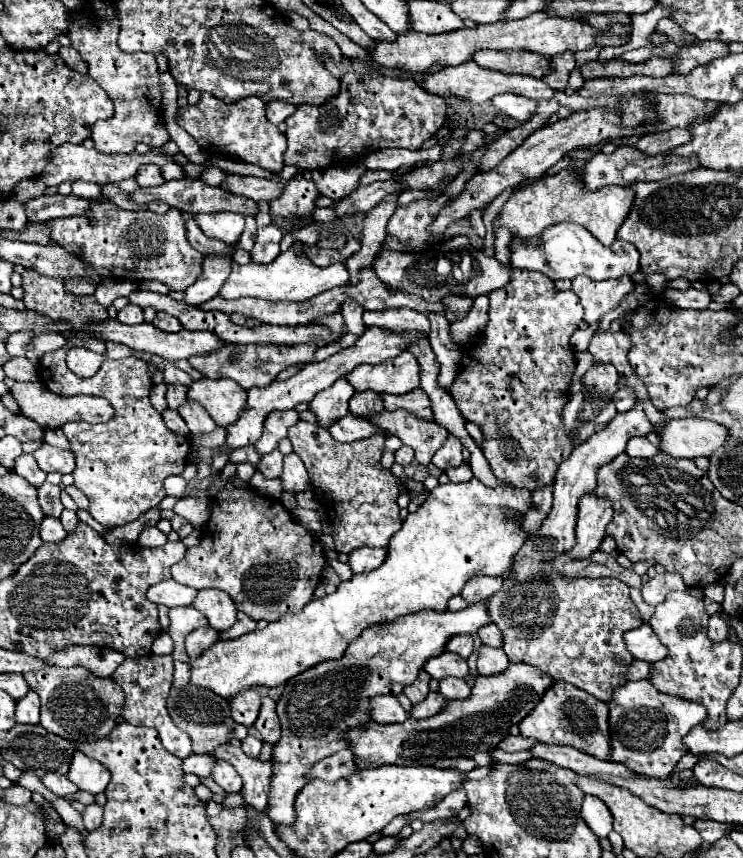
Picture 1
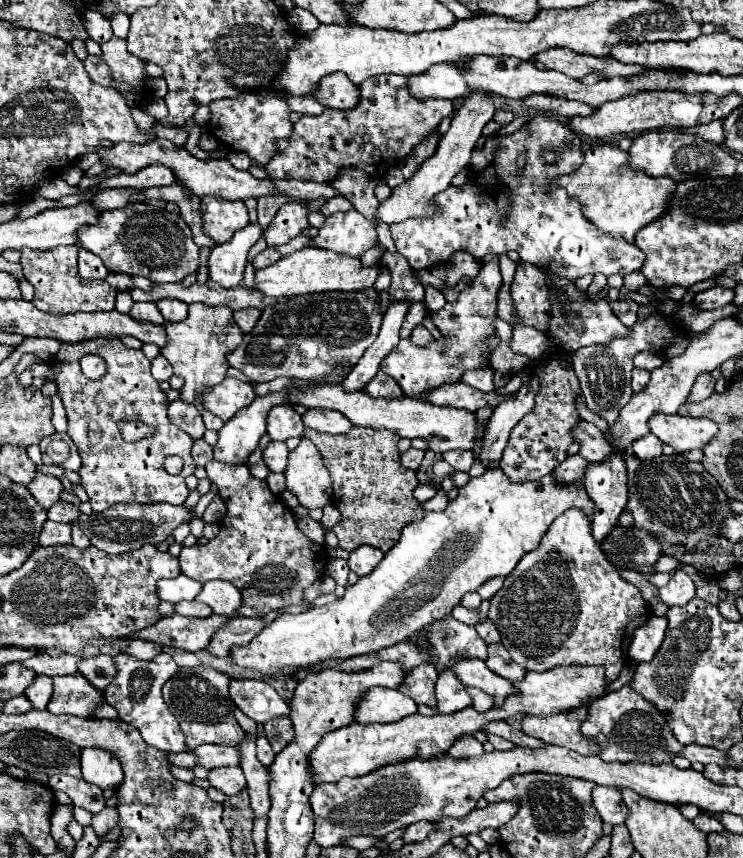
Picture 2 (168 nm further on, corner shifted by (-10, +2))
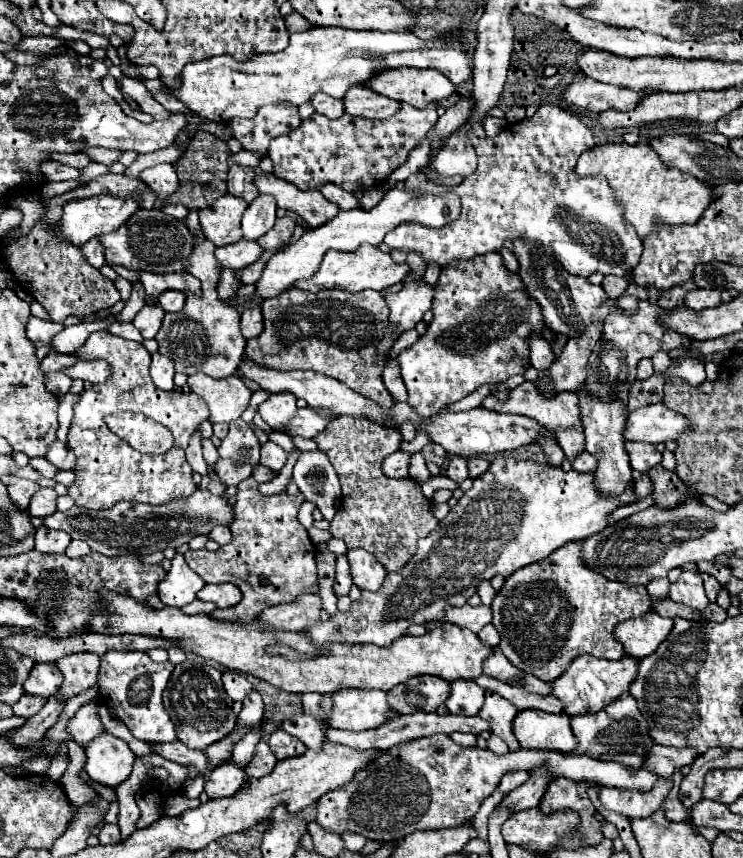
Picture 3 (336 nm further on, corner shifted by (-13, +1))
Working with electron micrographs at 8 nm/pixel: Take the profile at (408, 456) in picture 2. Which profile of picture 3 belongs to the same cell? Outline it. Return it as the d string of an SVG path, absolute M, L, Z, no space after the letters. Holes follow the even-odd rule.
M396 451L396 453L388 455L388 459L382 461L382 471L390 477L408 477L410 457L412 457L412 453L408 453L408 451Z

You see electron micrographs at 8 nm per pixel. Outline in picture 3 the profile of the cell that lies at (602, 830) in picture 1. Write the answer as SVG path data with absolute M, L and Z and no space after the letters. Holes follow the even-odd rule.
M660 777L654 789L646 793L602 787L598 797L608 811L620 813L624 817L648 817L662 805L662 799L666 799L670 789L672 789L672 779Z

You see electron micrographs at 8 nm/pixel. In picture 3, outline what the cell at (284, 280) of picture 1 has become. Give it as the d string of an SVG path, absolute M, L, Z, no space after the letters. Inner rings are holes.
M362 245L356 253L328 251L324 255L318 271L312 277L294 283L292 287L308 291L308 293L318 293L320 289L346 289L350 293L360 293L364 289L382 291L382 289L388 289L388 287L400 283L408 275L408 271L410 271L408 265L406 263L402 263L402 265L394 263L394 259L390 257L390 253L382 253L378 247Z

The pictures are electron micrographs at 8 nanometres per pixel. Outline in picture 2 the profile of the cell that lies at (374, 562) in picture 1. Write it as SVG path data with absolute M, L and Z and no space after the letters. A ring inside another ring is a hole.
M359 546L349 554L349 568L351 572L355 572L357 576L367 576L375 570L375 566L383 560L383 552L375 550L373 546Z

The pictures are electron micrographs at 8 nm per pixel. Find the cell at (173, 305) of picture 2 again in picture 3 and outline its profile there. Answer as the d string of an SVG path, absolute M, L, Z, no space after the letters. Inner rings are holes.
M166 291L166 293L162 293L162 295L158 297L158 305L160 305L164 311L168 311L168 313L178 313L178 311L182 311L184 301L186 301L186 297L184 297L180 291Z

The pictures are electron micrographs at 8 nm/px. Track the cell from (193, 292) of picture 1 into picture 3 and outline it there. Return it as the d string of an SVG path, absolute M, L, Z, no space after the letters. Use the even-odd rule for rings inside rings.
M258 195L254 203L248 205L242 217L242 233L244 239L256 241L260 239L266 231L274 227L276 221L276 203L270 195Z

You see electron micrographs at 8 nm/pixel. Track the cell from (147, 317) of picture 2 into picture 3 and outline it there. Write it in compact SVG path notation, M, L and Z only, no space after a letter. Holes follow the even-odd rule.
M158 303L156 305L144 305L138 311L138 315L134 317L132 325L142 333L144 339L154 339L160 325L162 325L162 317L164 317L164 311L162 311L162 307L158 307Z

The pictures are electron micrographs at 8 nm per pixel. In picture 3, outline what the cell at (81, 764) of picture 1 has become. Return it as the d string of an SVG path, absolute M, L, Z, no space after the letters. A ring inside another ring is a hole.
M102 733L86 747L86 773L96 783L118 787L132 773L134 759L136 755L130 751L126 741Z

